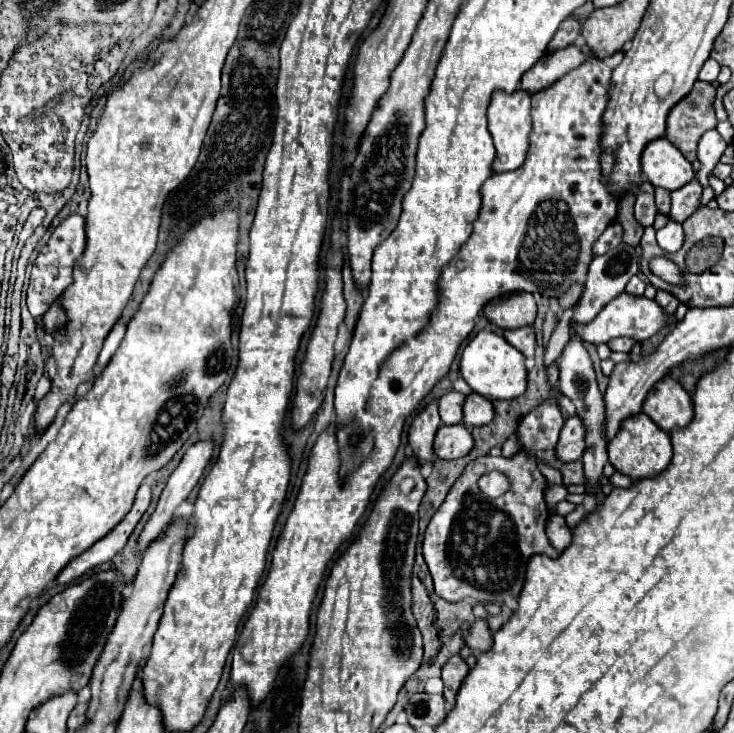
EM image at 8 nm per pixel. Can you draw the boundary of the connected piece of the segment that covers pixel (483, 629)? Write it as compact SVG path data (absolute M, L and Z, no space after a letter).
M478 619L464 635L466 645L476 653L486 653L492 647L492 633L488 629L488 621L486 619Z

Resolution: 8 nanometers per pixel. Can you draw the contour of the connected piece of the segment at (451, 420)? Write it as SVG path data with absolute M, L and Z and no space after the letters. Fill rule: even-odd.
M450 391L450 393L440 397L438 407L440 407L440 417L442 417L444 425L456 425L456 423L462 421L464 399L466 399L466 395L456 393L456 391Z

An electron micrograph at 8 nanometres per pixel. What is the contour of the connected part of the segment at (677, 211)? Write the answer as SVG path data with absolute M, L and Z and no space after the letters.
M694 177L684 187L672 191L672 207L670 207L668 215L682 223L700 207L700 199L702 199L702 185Z

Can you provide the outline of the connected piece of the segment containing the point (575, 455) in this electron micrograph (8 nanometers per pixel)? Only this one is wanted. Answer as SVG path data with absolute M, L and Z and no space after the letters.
M576 413L570 415L562 427L560 441L556 445L556 453L560 455L560 461L578 461L584 453L584 443L586 443L586 429L584 429L584 419L580 419Z

